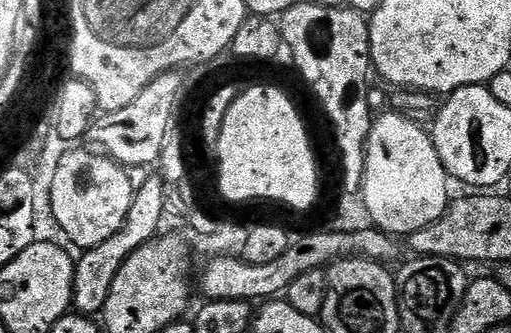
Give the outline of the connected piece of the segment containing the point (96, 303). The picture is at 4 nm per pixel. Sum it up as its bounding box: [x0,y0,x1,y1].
[71,174,166,317]

